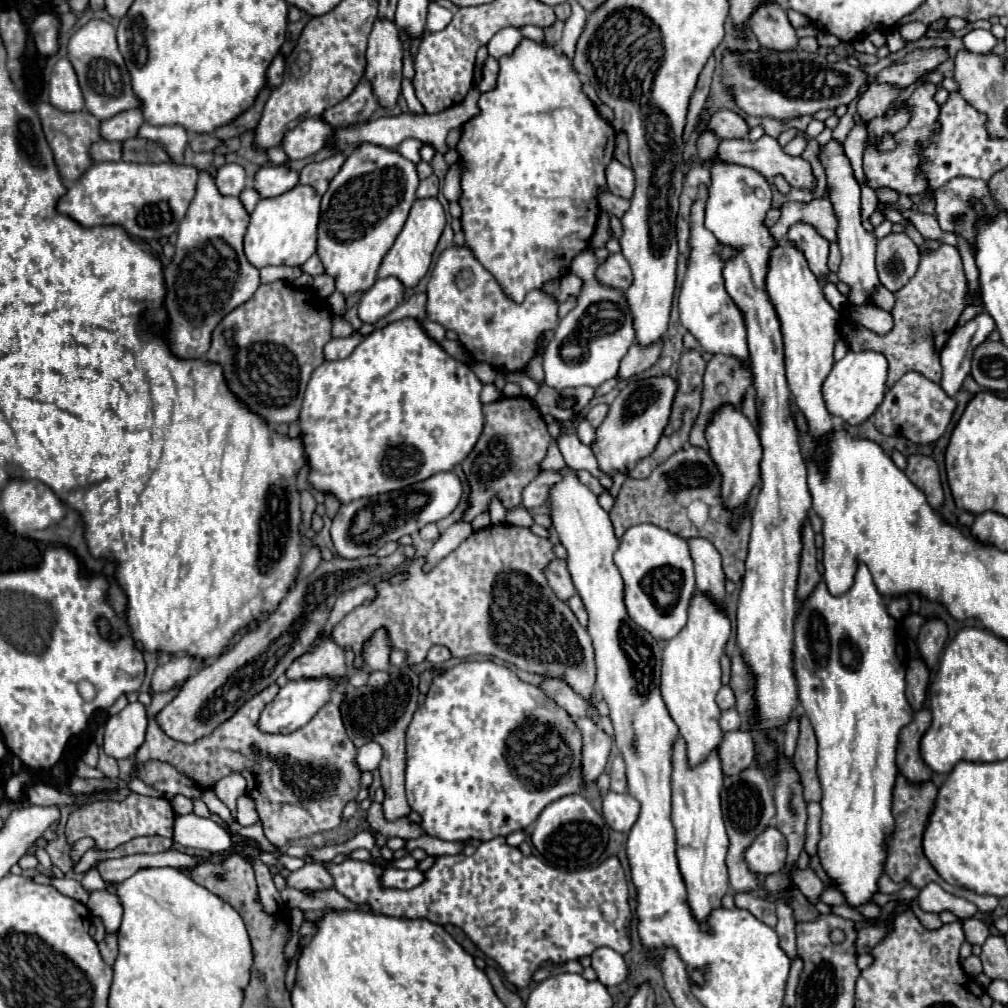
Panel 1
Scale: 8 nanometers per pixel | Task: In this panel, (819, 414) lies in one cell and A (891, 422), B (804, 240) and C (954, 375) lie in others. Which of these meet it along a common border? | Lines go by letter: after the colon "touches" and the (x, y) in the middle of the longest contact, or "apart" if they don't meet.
A: apart
B: touches (805, 257)
C: apart

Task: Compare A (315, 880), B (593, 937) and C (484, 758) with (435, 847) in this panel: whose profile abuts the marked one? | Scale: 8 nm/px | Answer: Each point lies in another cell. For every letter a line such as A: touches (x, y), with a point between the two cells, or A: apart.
A: apart
B: touches (449, 854)
C: touches (445, 839)

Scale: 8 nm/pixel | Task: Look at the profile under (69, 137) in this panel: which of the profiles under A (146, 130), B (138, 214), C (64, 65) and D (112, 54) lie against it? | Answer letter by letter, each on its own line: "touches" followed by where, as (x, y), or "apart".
A: apart
B: touches (81, 175)
C: touches (64, 111)
D: touches (92, 114)

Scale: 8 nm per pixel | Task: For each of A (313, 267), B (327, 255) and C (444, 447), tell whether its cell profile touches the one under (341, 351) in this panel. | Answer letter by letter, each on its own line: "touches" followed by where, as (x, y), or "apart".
A: apart
B: apart
C: touches (347, 355)

